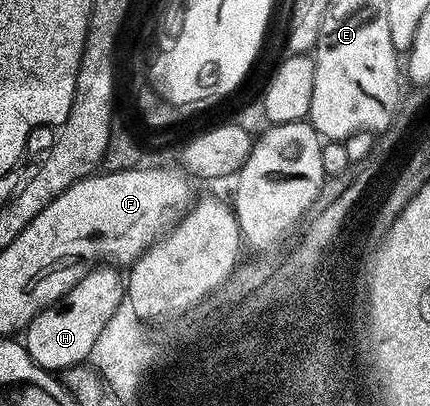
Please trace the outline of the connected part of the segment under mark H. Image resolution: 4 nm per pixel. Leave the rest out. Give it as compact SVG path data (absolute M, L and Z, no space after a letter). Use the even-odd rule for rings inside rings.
M93 266L89 273L78 279L77 285L57 301L51 308L44 308L29 323L23 332L23 343L33 359L41 368L62 370L84 365L89 359L95 340L111 316L115 314L120 300L127 296L127 284L116 267Z

